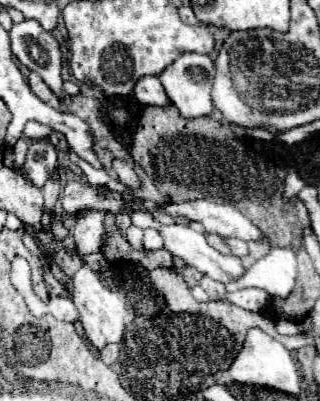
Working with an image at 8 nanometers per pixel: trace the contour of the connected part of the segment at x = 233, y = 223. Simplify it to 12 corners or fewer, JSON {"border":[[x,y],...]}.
{"border":[[169,202],[169,216],[195,220],[209,234],[261,240],[261,230],[231,204]]}

